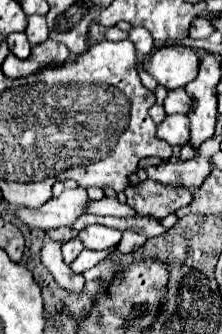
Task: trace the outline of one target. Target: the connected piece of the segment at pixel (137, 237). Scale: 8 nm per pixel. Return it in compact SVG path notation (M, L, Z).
M123 232L123 242L119 242L117 250L121 254L127 254L127 252L135 252L139 246L143 246L147 240L145 234L141 232Z

